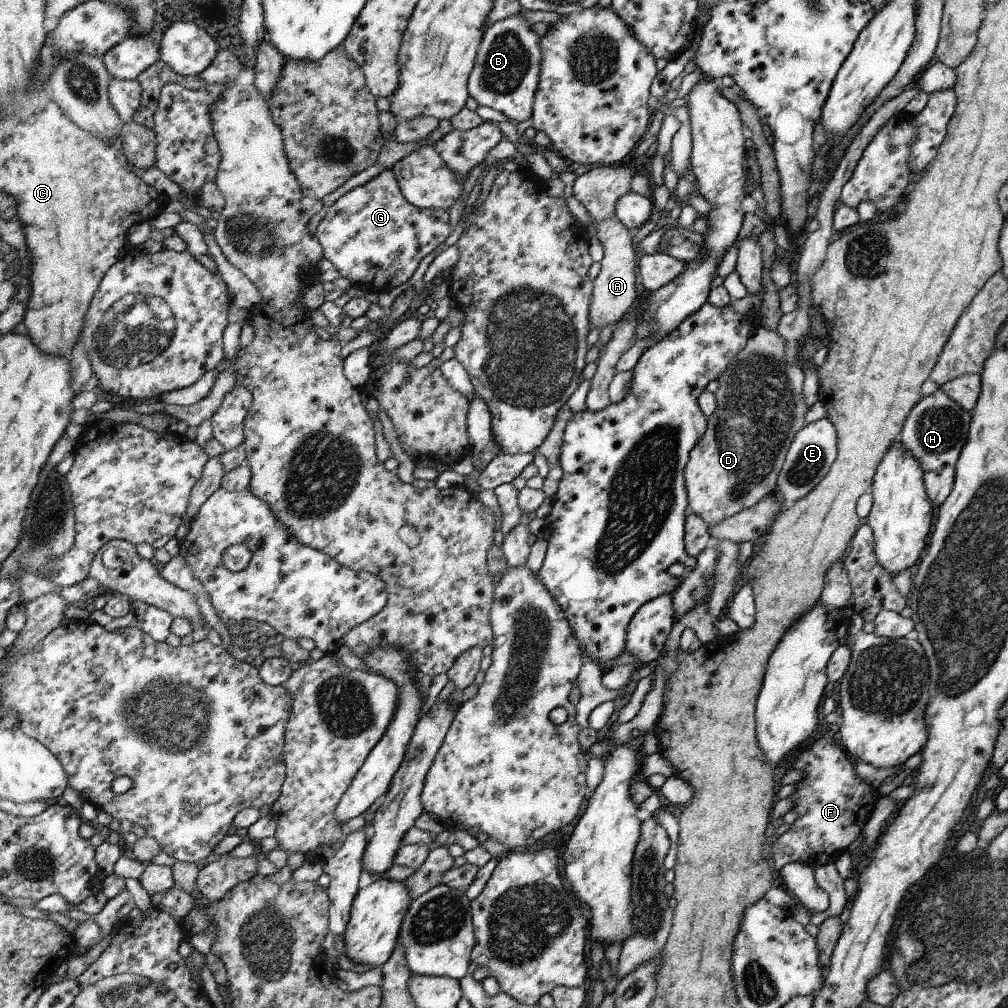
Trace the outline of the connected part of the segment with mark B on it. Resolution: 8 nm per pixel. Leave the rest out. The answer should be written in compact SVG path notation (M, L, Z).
M522 11L495 22L485 30L467 80L468 92L479 105L502 112L513 124L532 118L534 94L540 82L540 36L526 22Z

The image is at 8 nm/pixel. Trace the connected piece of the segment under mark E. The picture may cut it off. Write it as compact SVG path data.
M828 416L804 426L796 434L786 453L777 478L776 491L780 491L782 498L790 502L804 498L828 474L837 455L837 430Z

